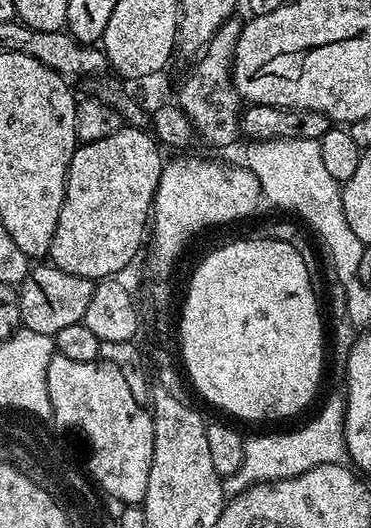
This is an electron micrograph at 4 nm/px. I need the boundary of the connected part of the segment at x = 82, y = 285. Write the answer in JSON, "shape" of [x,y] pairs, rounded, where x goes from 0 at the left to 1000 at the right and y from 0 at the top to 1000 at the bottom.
{"shape":[[[132,496],[84,506],[49,545],[54,572],[57,619],[97,625],[97,633],[146,636],[173,617],[218,614],[226,587],[237,587],[237,572],[253,555],[256,532],[216,527],[205,519],[173,519],[173,511],[146,506]]]}

